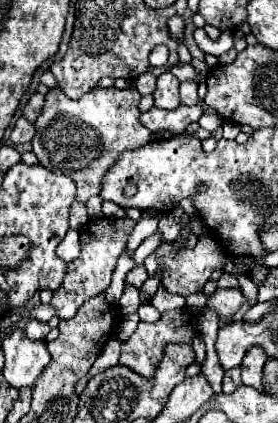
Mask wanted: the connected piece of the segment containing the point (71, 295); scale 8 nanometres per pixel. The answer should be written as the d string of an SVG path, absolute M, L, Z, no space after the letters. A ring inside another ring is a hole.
M95 218L81 226L81 256L67 264L67 274L61 282L61 288L55 290L51 298L51 306L57 310L59 318L73 318L85 300L107 290L117 258L121 250L125 250L133 228L135 222L131 218Z

